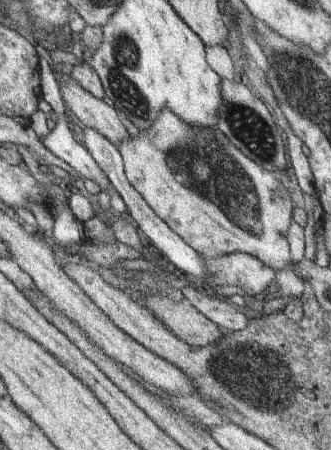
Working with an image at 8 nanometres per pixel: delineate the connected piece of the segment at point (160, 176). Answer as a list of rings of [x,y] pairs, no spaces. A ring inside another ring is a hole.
[[[161,110],[153,126],[149,130],[139,130],[139,134],[123,140],[117,146],[123,158],[124,174],[141,198],[186,244],[203,257],[219,258],[242,252],[258,258],[274,271],[287,266],[289,246],[285,234],[291,222],[293,204],[287,189],[284,187],[281,190],[281,181],[277,184],[277,176],[258,163],[251,162],[216,126],[199,128],[187,124],[171,110]],[[283,193],[288,193],[288,197],[283,198]]]

